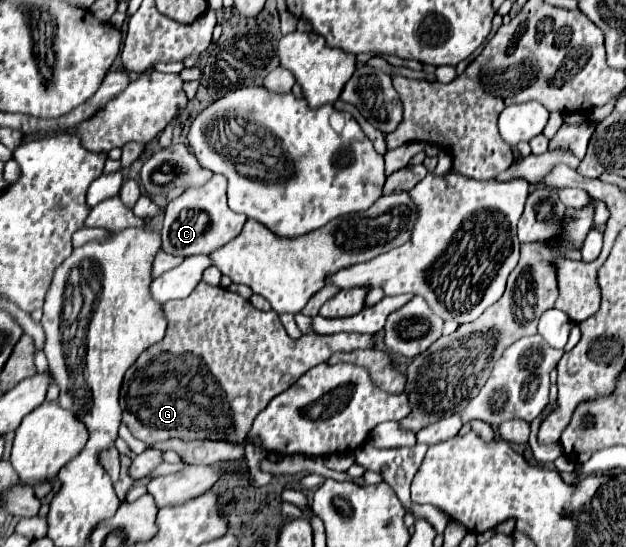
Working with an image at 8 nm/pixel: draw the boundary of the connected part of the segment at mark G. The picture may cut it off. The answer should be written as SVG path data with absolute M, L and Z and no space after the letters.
M201 281L189 297L163 303L163 313L167 319L165 337L139 355L131 369L127 369L121 387L123 423L147 445L155 445L169 437L185 441L227 439L241 443L245 441L253 419L269 399L289 389L305 371L309 371L309 367L327 361L339 351L373 347L371 335L359 333L303 335L291 339L275 311L259 311L245 297L223 287L213 287L205 281Z

